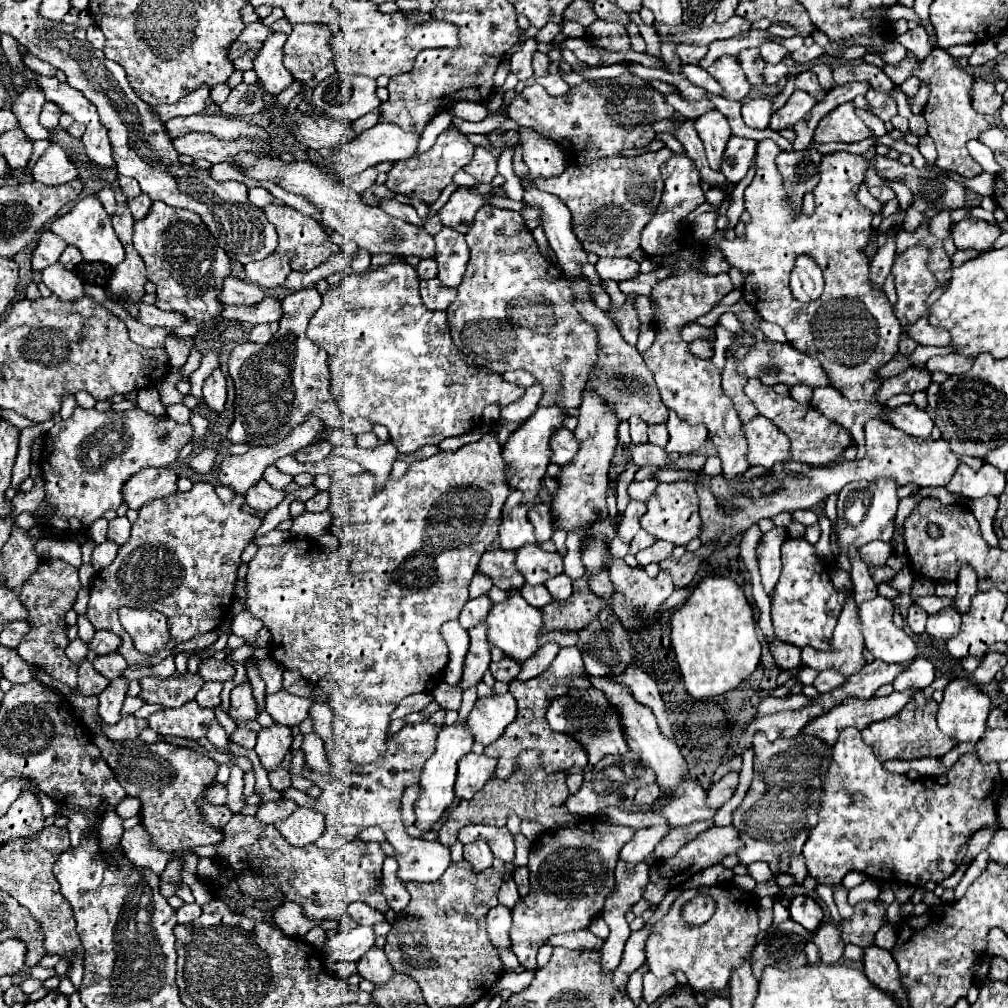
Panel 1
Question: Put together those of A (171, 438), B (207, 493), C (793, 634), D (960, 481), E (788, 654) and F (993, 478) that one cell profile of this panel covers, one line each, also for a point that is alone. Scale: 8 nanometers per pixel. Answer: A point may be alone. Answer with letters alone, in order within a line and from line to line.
A
B
C
D F
E

